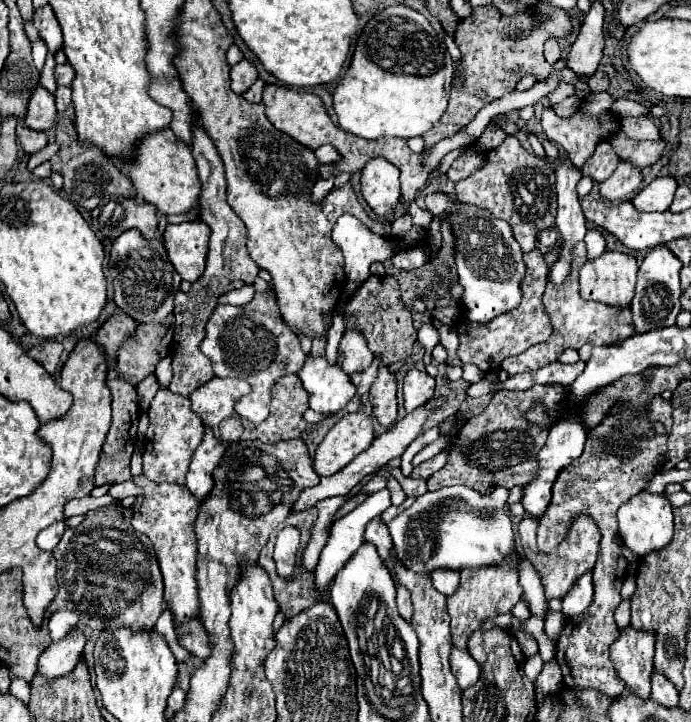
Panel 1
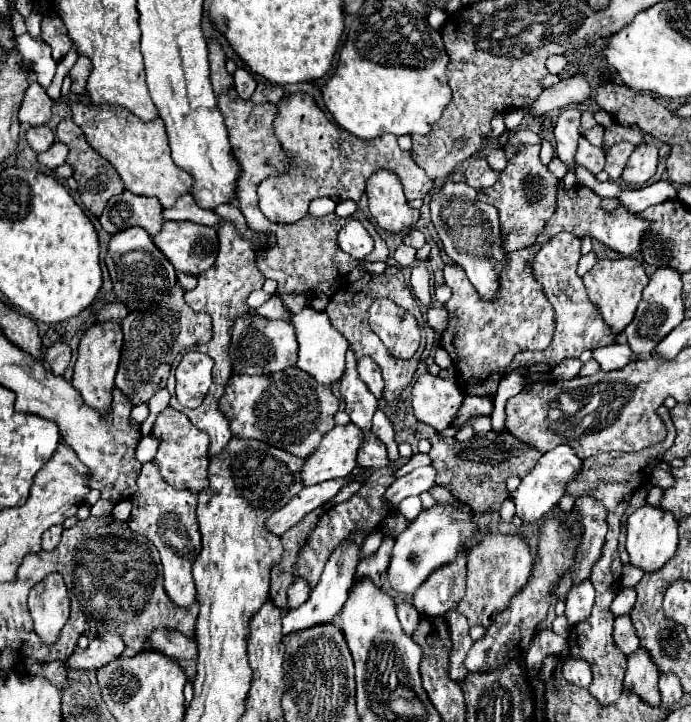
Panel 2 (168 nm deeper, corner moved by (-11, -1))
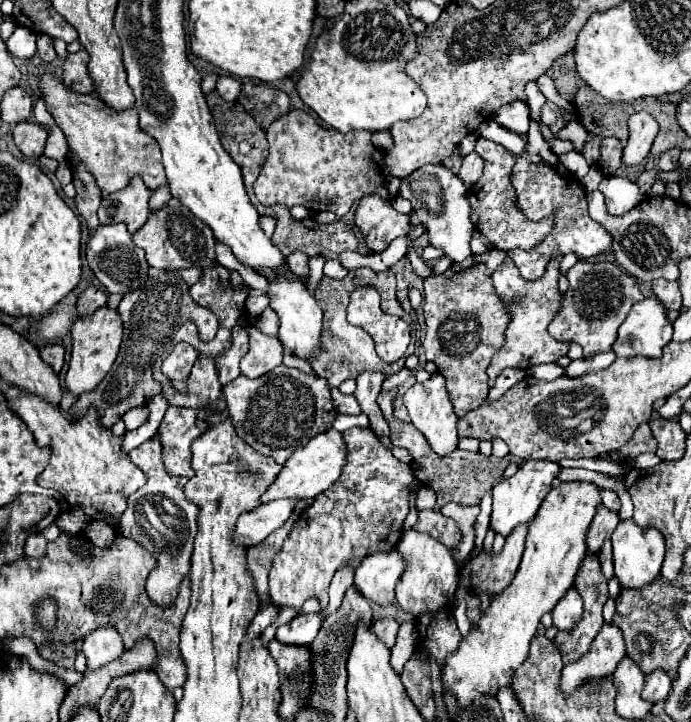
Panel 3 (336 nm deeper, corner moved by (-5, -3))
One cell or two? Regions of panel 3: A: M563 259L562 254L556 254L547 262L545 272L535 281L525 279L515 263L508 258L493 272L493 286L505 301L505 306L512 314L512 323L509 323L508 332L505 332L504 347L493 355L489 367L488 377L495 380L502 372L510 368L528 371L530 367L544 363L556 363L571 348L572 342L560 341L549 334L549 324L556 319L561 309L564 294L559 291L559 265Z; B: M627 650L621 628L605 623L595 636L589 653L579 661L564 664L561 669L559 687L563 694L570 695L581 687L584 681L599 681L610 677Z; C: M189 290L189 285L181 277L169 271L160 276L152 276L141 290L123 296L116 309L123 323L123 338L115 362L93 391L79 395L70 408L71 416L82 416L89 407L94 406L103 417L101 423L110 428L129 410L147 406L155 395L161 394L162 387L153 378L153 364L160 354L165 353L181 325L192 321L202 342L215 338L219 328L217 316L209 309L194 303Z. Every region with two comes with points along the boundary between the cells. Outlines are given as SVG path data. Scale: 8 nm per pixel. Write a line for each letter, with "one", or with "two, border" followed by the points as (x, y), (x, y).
A: one
B: one
C: one

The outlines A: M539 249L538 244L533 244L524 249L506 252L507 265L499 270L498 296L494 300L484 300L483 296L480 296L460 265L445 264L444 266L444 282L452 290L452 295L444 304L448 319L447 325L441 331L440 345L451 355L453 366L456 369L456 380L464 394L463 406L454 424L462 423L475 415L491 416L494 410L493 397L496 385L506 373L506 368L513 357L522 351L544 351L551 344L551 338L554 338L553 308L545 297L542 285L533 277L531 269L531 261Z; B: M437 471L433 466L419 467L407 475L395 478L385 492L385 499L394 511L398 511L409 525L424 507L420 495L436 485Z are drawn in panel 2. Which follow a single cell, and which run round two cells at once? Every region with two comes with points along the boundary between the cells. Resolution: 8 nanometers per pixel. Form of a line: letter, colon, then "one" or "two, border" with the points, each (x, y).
A: two, border (464, 396), (477, 395), (492, 398)
B: two, border (419, 496), (415, 494), (406, 496), (398, 504), (397, 510)

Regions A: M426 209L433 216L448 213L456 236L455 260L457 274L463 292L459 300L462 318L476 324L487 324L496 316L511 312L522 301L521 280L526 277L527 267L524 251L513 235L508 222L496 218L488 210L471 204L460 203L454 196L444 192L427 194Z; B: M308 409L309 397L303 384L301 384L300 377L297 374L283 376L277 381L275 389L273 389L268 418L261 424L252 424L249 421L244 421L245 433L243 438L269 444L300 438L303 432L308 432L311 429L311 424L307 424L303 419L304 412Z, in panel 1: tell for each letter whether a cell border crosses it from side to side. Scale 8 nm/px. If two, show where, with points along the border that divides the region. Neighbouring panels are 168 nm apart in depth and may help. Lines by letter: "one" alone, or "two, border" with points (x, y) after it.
A: one
B: one

